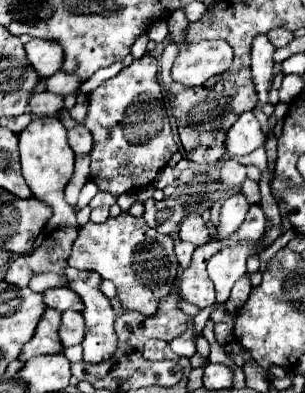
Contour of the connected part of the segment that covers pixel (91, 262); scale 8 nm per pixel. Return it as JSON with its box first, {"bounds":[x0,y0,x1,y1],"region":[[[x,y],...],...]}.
{"bounds":[68,212,178,316],"region":[[[126,212],[118,218],[110,216],[102,224],[88,222],[80,226],[68,264],[78,270],[98,272],[104,280],[112,280],[124,310],[136,310],[146,316],[154,314],[158,300],[170,294],[178,268],[172,236],[158,234],[146,226],[142,218],[134,218]]]}

